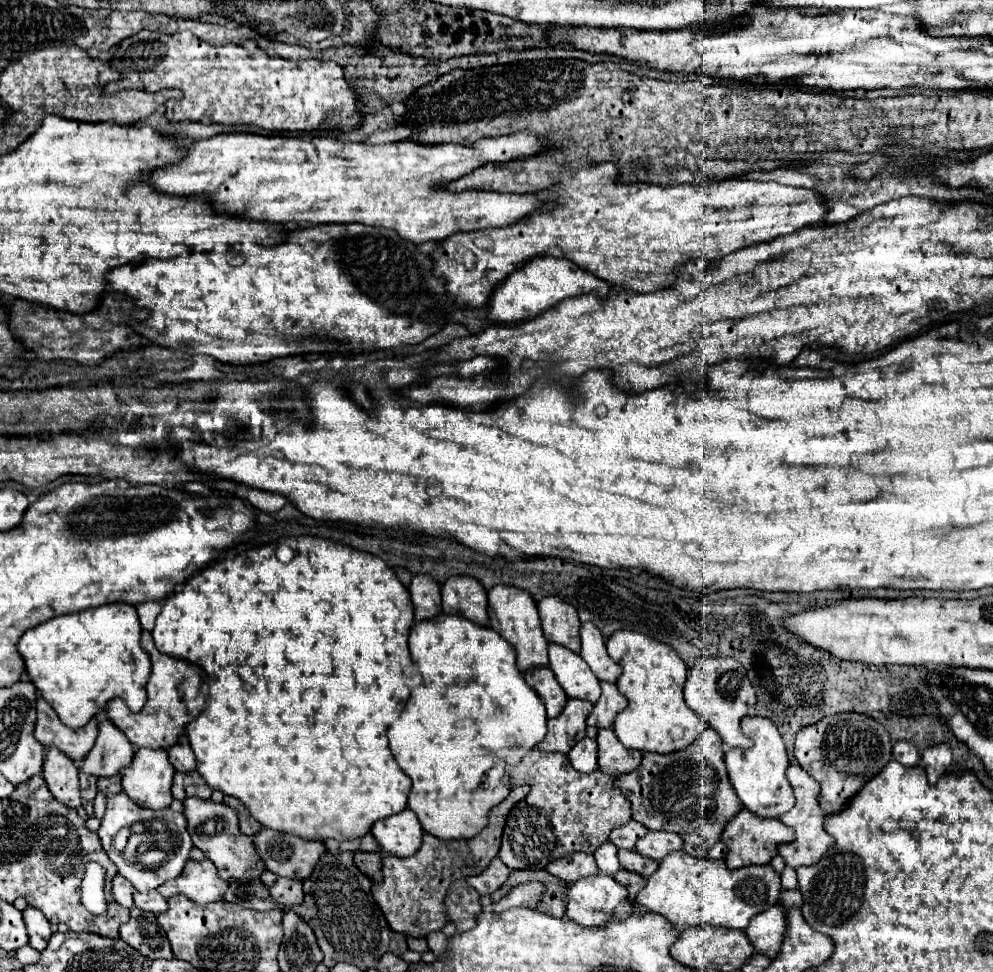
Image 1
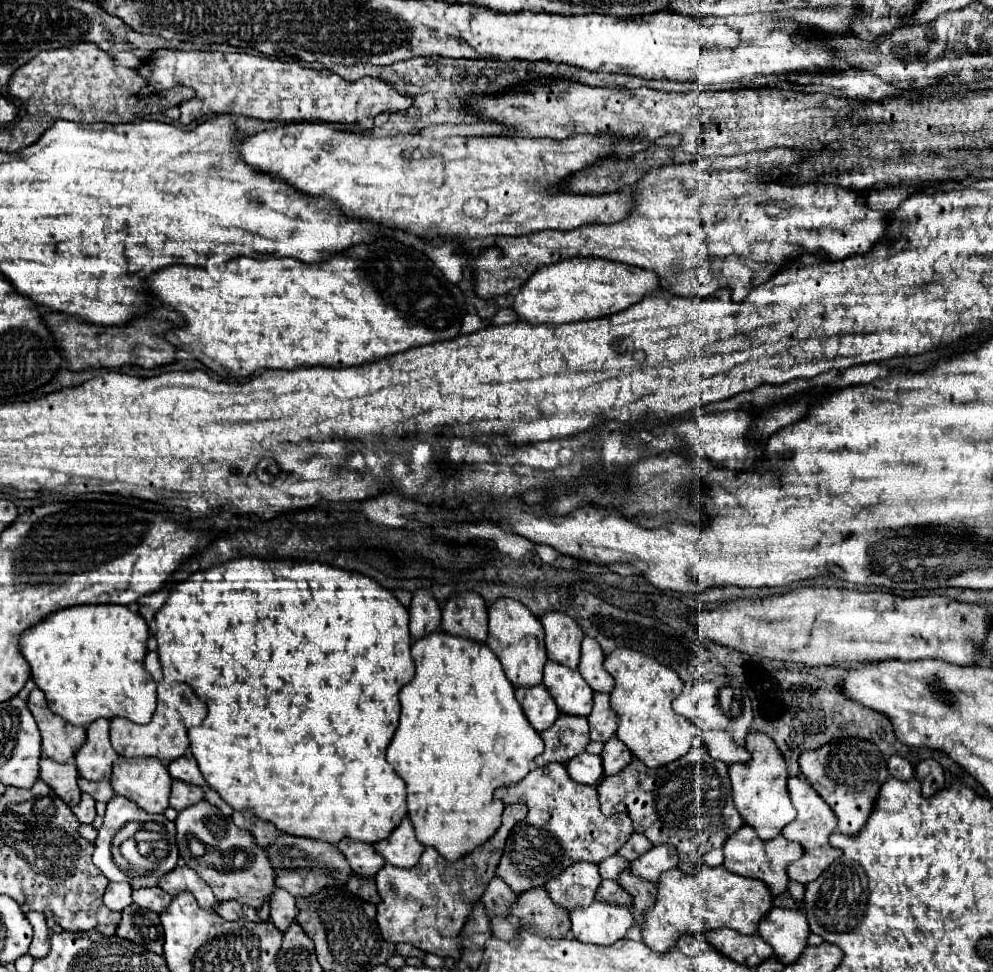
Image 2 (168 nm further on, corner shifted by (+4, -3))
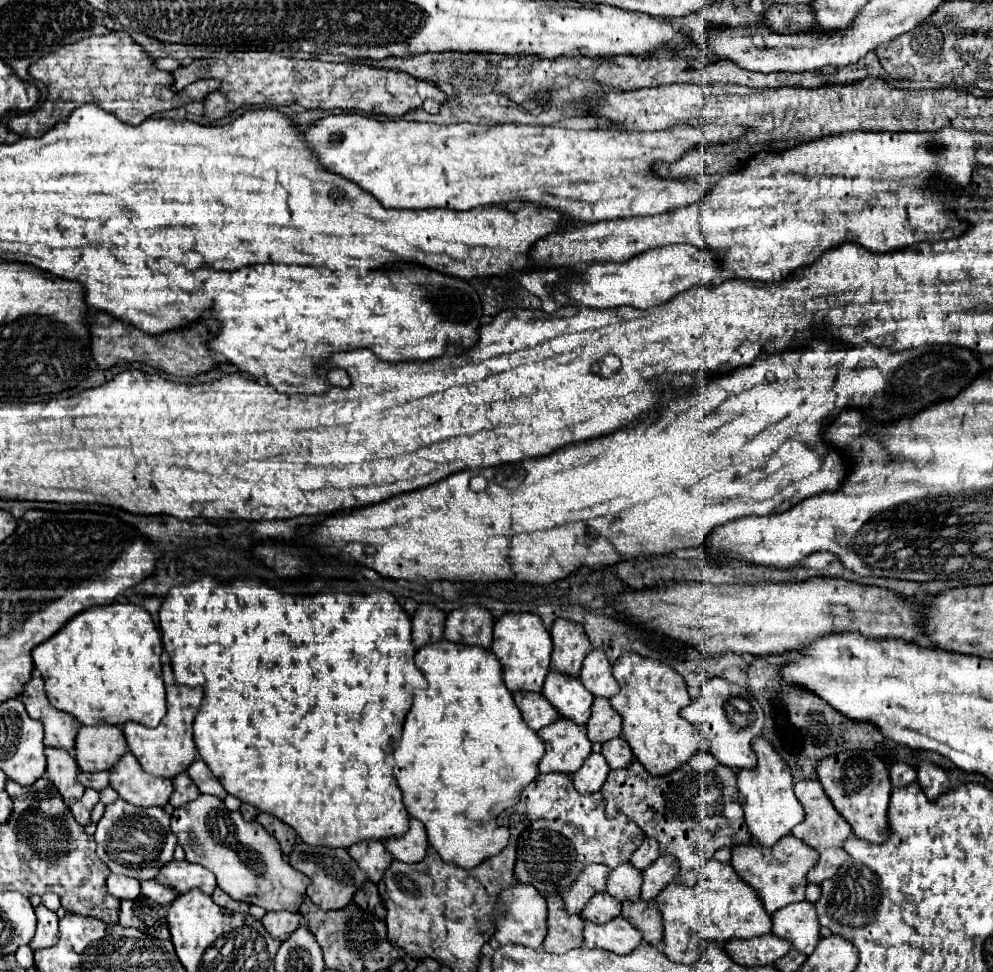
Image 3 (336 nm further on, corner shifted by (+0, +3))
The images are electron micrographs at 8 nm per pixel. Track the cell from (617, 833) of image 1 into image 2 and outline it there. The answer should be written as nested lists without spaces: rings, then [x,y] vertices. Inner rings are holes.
[[[632,833],[630,839],[624,843],[624,847],[620,847],[618,855],[624,857],[624,859],[628,859],[628,861],[634,861],[634,859],[640,857],[642,853],[646,853],[650,847],[652,847],[652,843],[650,843],[644,835]]]

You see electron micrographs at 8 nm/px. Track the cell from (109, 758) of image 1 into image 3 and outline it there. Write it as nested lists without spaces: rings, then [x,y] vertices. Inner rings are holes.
[[[116,725],[82,727],[76,737],[76,763],[80,771],[108,771],[126,753],[126,739]]]

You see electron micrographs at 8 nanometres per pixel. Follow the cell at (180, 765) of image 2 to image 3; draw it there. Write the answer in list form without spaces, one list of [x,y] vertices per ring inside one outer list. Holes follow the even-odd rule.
[[[196,759],[190,767],[188,767],[188,777],[196,783],[196,787],[200,789],[200,793],[208,793],[214,797],[224,799],[228,793],[224,791],[224,787],[220,785],[220,781],[210,773],[210,769],[206,767],[206,763],[202,759]]]

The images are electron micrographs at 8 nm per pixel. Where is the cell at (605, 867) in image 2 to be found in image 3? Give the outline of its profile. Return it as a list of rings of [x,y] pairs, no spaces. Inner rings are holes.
[[[630,863],[618,865],[608,877],[608,893],[612,893],[612,897],[616,897],[620,903],[636,901],[640,899],[640,881],[642,873]]]

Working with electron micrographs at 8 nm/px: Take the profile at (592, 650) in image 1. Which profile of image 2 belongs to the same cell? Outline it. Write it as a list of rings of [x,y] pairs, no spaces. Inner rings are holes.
[[[592,637],[582,639],[582,657],[580,657],[578,671],[594,691],[610,693],[614,689],[614,679],[604,669],[604,653],[596,643],[596,639]]]

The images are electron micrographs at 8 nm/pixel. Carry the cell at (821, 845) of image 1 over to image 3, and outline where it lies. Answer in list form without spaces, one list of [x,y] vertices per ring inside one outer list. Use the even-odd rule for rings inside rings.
[[[798,781],[794,785],[794,793],[796,797],[800,799],[800,803],[804,805],[804,811],[806,811],[806,819],[804,823],[800,823],[796,829],[792,829],[792,835],[800,841],[804,841],[808,847],[816,849],[820,859],[816,863],[816,867],[810,869],[808,873],[808,881],[810,883],[822,883],[830,877],[834,877],[834,873],[838,873],[840,865],[844,861],[848,861],[848,853],[844,853],[842,845],[844,841],[852,835],[852,829],[848,825],[848,821],[844,821],[844,817],[840,817],[840,813],[836,813],[832,801],[828,801],[828,795],[824,793],[822,785],[818,781]]]

